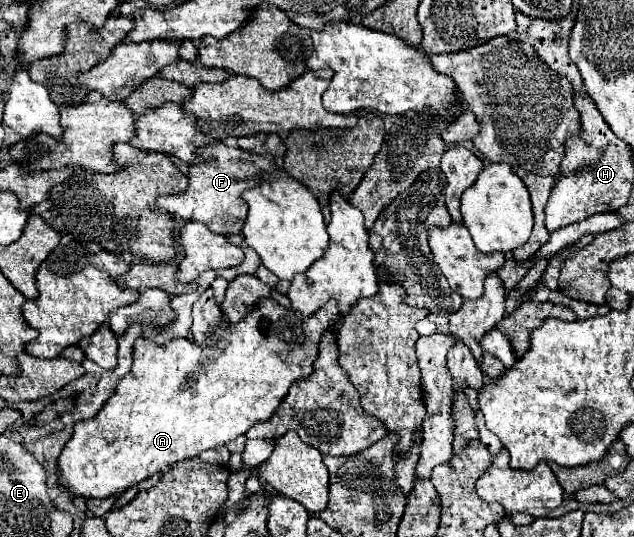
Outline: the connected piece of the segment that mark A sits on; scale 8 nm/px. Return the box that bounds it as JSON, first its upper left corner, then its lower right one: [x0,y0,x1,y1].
[57,299,341,499]

